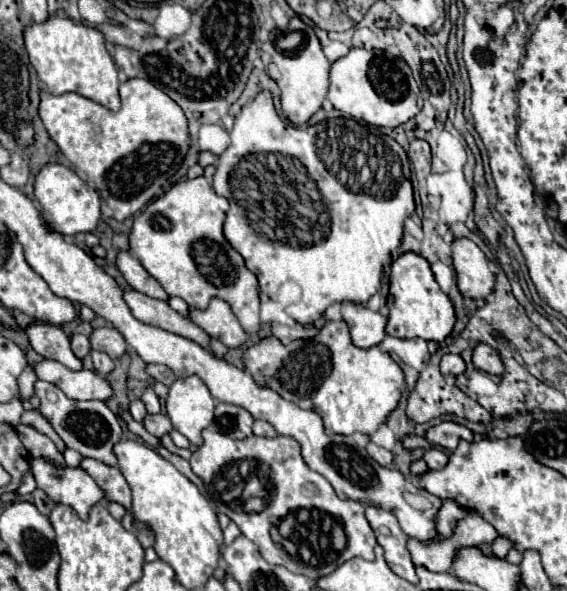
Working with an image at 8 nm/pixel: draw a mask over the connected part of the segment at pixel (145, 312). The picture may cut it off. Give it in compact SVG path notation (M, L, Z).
M134 289L124 291L124 301L138 321L166 329L166 331L182 335L182 337L188 337L188 339L200 343L204 349L208 349L208 335L190 319L178 315L168 303L156 301L144 293L134 291Z

